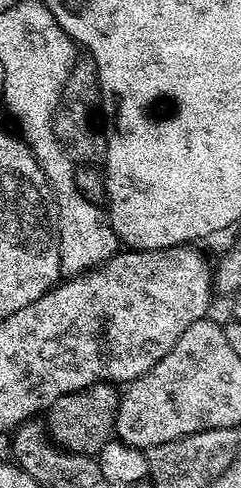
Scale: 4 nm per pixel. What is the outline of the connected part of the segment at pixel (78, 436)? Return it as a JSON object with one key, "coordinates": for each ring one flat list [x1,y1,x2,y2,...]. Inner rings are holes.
{"coordinates":[[98,382,84,390,62,394,45,411,45,425,51,441,74,454,98,455,99,450,105,448,115,434,120,397,120,391,109,382]]}

